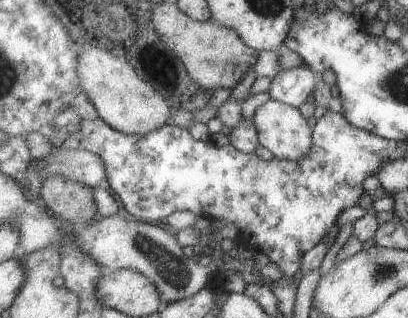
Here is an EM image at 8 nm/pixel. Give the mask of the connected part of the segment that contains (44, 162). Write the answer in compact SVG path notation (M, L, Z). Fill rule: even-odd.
M55 148L49 155L31 161L27 169L27 179L31 185L29 191L27 187L23 187L23 183L17 181L17 185L27 197L40 197L43 179L51 175L62 175L75 182L95 187L103 179L107 180L107 169L105 169L103 159L89 150Z

